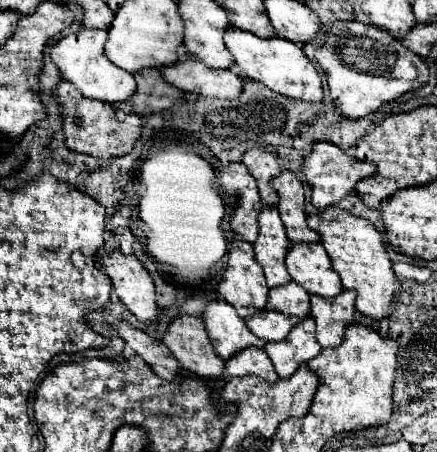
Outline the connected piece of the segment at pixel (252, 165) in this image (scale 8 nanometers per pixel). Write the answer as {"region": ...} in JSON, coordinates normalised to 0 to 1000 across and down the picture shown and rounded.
{"region":[[[572,330],[572,334],[563,334],[554,361],[572,378],[572,387],[586,396],[600,449],[613,458],[632,458],[636,436],[632,436],[632,423],[622,418],[622,396],[645,383],[636,343],[604,334],[604,330]]]}

